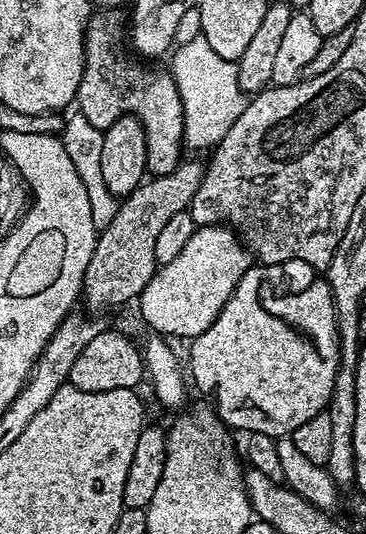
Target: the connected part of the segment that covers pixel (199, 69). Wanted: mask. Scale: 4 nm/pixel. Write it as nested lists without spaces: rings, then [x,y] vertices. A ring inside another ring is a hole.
[[[195,38],[186,40],[184,44],[181,42],[171,52],[170,70],[182,97],[185,144],[189,148],[212,149],[222,141],[222,137],[226,137],[226,133],[230,133],[230,125],[242,117],[246,94],[238,83],[237,64],[231,59],[218,57],[218,53],[210,49],[210,41]]]

